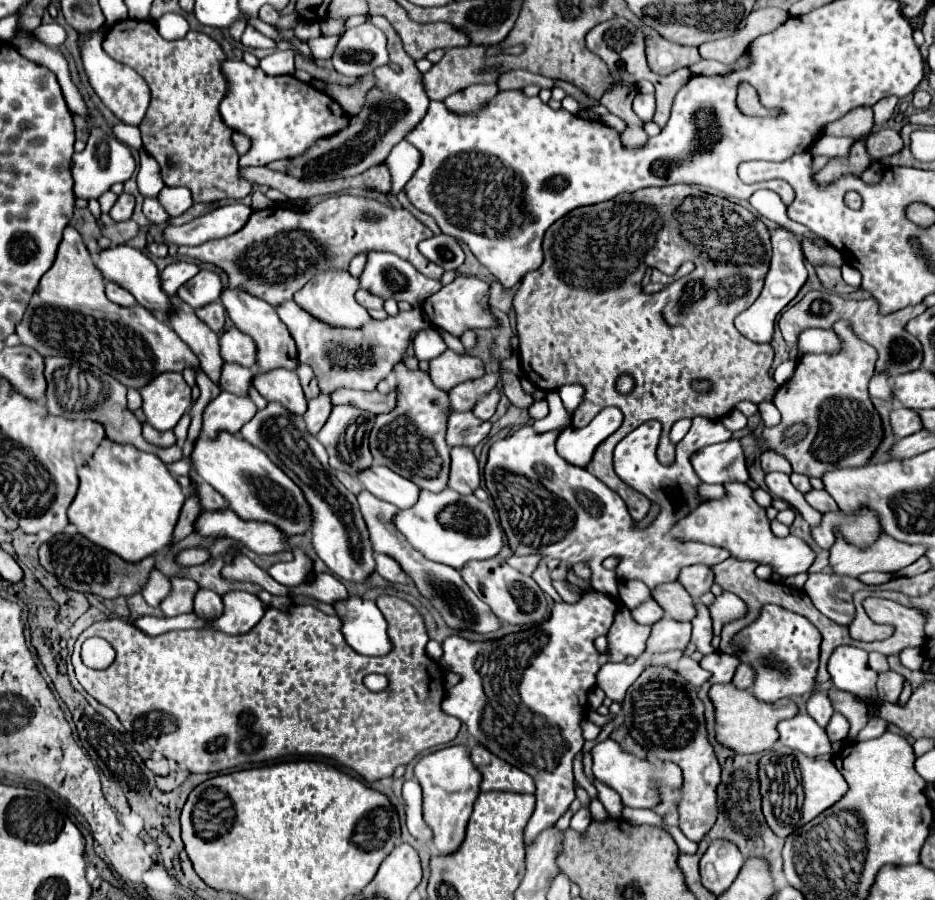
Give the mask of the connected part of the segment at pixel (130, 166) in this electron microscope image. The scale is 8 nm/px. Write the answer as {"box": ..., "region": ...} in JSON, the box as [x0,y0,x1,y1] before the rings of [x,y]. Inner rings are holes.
{"box":[72,126,134,198],"region":[[[94,126],[88,132],[88,142],[84,152],[74,154],[72,158],[72,176],[74,176],[74,194],[78,198],[98,198],[106,190],[110,190],[116,182],[126,182],[134,172],[134,158],[130,154],[130,148],[122,144],[112,134],[106,134],[102,128]]]}

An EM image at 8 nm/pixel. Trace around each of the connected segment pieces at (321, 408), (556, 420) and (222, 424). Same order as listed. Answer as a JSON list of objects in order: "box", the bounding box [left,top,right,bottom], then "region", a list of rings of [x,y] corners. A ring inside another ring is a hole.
[{"box":[276,300,430,436],"region":[[[294,300],[282,302],[276,310],[296,342],[298,360],[308,364],[314,370],[322,390],[318,398],[308,400],[308,410],[304,412],[306,428],[314,436],[320,432],[320,428],[326,424],[330,416],[332,410],[330,392],[334,388],[376,390],[378,382],[392,372],[394,364],[402,362],[412,334],[420,332],[430,324],[430,320],[426,320],[426,314],[416,308],[410,312],[400,310],[396,316],[388,316],[384,320],[370,320],[370,324],[364,324],[362,328],[356,330],[330,328],[330,324],[322,324],[322,320],[314,320],[314,316],[308,316],[308,312],[304,308],[298,308]]]},{"box":[534,391,570,432],"region":[[[548,391],[546,393],[546,400],[548,400],[549,414],[542,420],[534,422],[534,428],[538,428],[538,432],[548,432],[548,430],[564,430],[570,426],[570,420],[566,418],[566,410],[562,406],[562,400],[558,396],[558,392]]]},{"box":[202,392,256,438],"region":[[[220,392],[208,402],[202,414],[202,436],[214,438],[220,430],[236,434],[256,414],[256,404],[248,396],[234,396],[232,392]]]}]

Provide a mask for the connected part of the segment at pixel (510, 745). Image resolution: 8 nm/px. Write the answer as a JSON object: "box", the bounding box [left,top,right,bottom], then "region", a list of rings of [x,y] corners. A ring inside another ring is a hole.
{"box":[440,590,650,844],"region":[[[590,590],[582,594],[582,598],[574,604],[555,603],[552,606],[552,616],[546,622],[536,624],[528,630],[512,632],[502,638],[482,640],[482,642],[472,642],[462,636],[448,636],[442,642],[444,656],[440,660],[440,666],[450,668],[452,672],[462,676],[462,682],[448,690],[442,702],[442,710],[446,714],[454,714],[456,718],[460,718],[468,726],[468,732],[472,734],[476,744],[482,744],[498,758],[528,772],[536,782],[536,810],[524,832],[526,844],[532,838],[536,838],[540,830],[552,826],[576,798],[572,760],[584,746],[580,724],[582,718],[586,716],[584,708],[588,704],[588,692],[596,686],[598,670],[608,662],[624,662],[628,656],[640,658],[646,650],[650,626],[638,624],[636,620],[632,620],[628,612],[616,614],[616,610],[618,604],[610,596]],[[606,634],[608,634],[608,648],[606,652],[598,652],[591,638],[596,640],[598,636],[606,636]]]}

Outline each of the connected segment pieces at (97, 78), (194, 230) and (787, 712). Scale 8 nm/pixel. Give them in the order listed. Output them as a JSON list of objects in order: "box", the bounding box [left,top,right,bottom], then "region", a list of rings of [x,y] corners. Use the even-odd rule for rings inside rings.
[{"box":[80,30,150,126],"region":[[[102,30],[90,34],[90,36],[80,36],[80,48],[82,48],[82,60],[84,68],[90,80],[90,86],[94,92],[102,98],[102,102],[114,112],[118,120],[124,124],[134,124],[138,126],[146,114],[146,108],[150,104],[150,88],[145,80],[132,68],[112,60],[104,50],[102,50]]]},{"box":[166,202,252,246],"region":[[[240,202],[228,204],[222,208],[216,208],[184,226],[178,228],[166,228],[166,244],[186,244],[186,246],[198,246],[202,242],[224,238],[228,234],[238,232],[250,218],[252,208],[244,206]]]},{"box":[710,684,798,754],"region":[[[714,684],[710,688],[710,698],[716,706],[716,740],[738,754],[754,754],[766,752],[778,740],[776,724],[786,718],[794,718],[798,714],[798,706],[794,700],[778,700],[774,704],[766,704],[752,696],[746,688],[736,688],[730,684]]]}]

